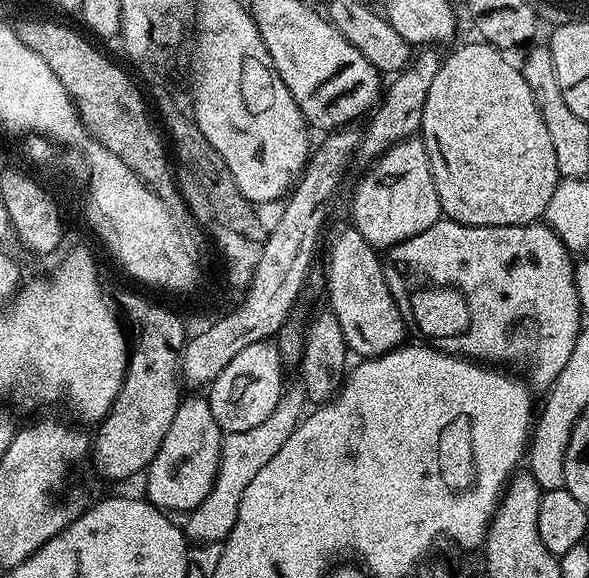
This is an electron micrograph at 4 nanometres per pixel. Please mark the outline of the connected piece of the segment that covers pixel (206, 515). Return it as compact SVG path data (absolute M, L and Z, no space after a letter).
M291 388L281 395L278 406L272 411L270 418L266 418L266 422L250 430L227 433L223 437L220 465L217 467L213 488L197 508L187 513L188 521L183 521L182 524L182 531L189 541L201 540L204 544L212 544L215 540L227 541L228 535L234 530L238 506L242 502L242 494L246 494L246 486L250 486L250 482L254 482L255 476L258 475L258 470L262 470L262 466L266 466L266 462L270 462L270 458L274 458L274 454L282 450L286 438L290 438L290 434L305 415L305 389Z

